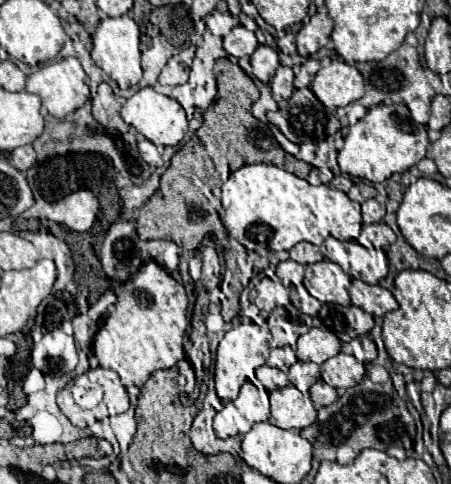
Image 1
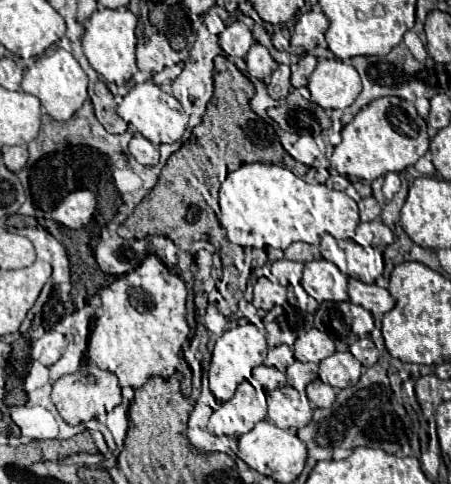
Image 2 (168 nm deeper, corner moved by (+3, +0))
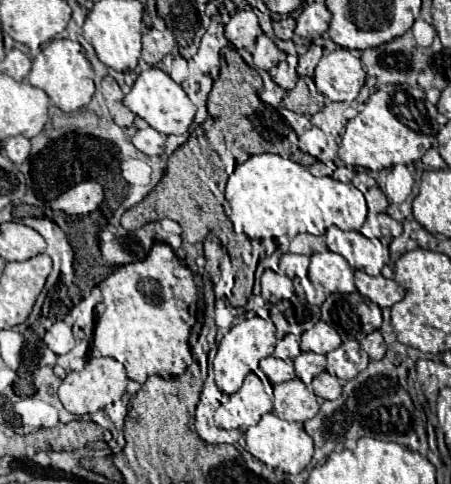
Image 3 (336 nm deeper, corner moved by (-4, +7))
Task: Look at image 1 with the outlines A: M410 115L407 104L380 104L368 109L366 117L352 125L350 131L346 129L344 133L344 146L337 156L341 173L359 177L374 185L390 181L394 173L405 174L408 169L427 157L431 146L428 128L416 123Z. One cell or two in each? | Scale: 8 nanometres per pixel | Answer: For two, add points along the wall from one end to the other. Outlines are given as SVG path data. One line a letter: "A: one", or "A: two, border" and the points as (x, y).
A: one

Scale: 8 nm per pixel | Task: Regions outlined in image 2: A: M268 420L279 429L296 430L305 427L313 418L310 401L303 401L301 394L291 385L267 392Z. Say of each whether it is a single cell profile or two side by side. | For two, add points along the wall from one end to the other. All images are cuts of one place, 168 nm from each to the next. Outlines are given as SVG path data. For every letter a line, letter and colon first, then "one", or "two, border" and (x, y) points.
A: one

